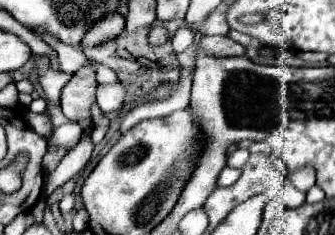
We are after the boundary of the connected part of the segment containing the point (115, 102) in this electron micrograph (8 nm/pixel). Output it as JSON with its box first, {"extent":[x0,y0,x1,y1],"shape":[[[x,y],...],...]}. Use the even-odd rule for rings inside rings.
{"extent":[97,83,125,113],"shape":[[[123,83],[97,87],[97,103],[99,103],[103,113],[119,111],[123,105],[123,97],[125,97],[125,85]]]}

